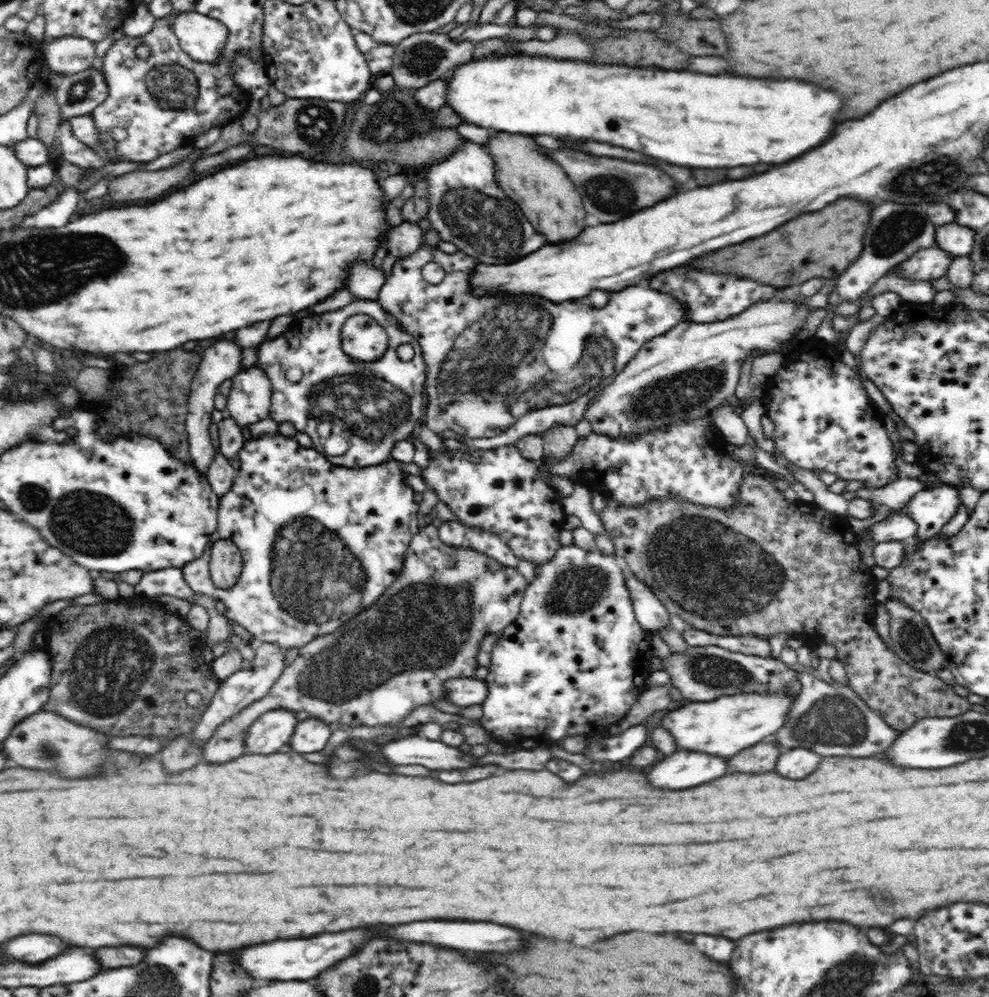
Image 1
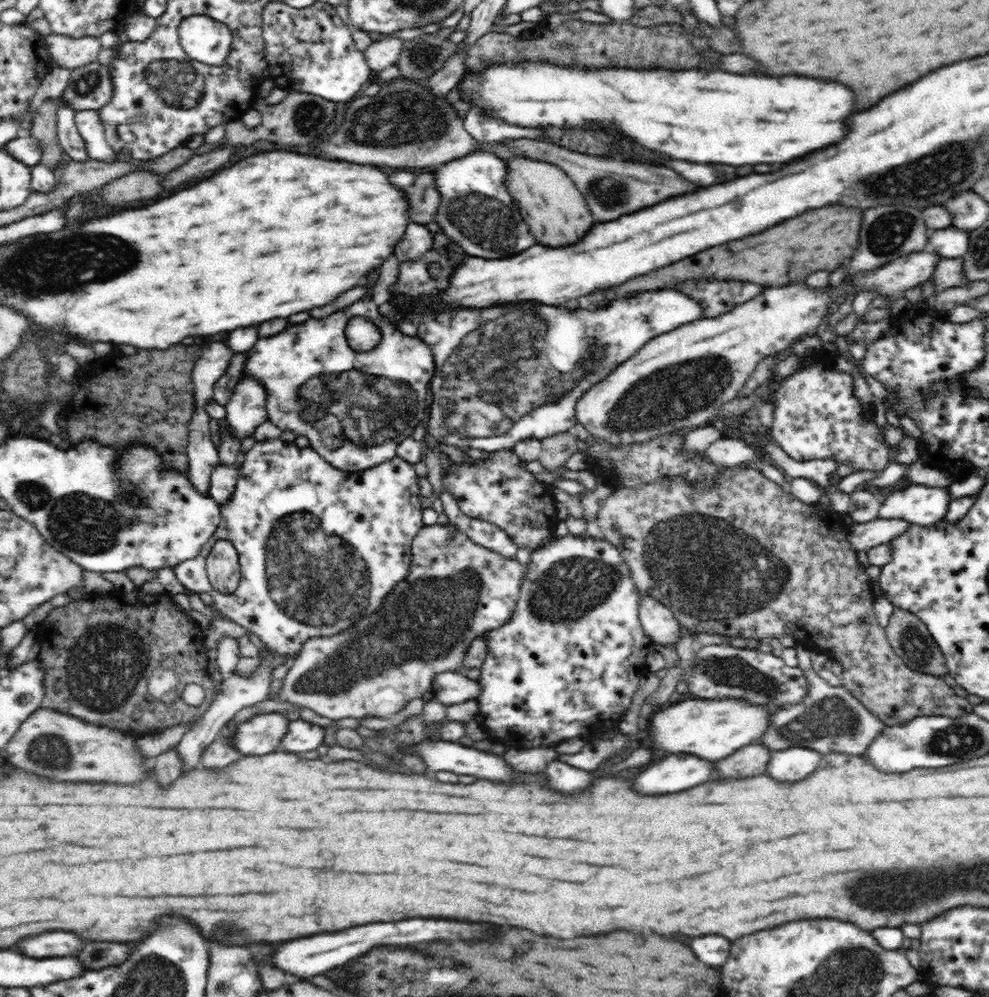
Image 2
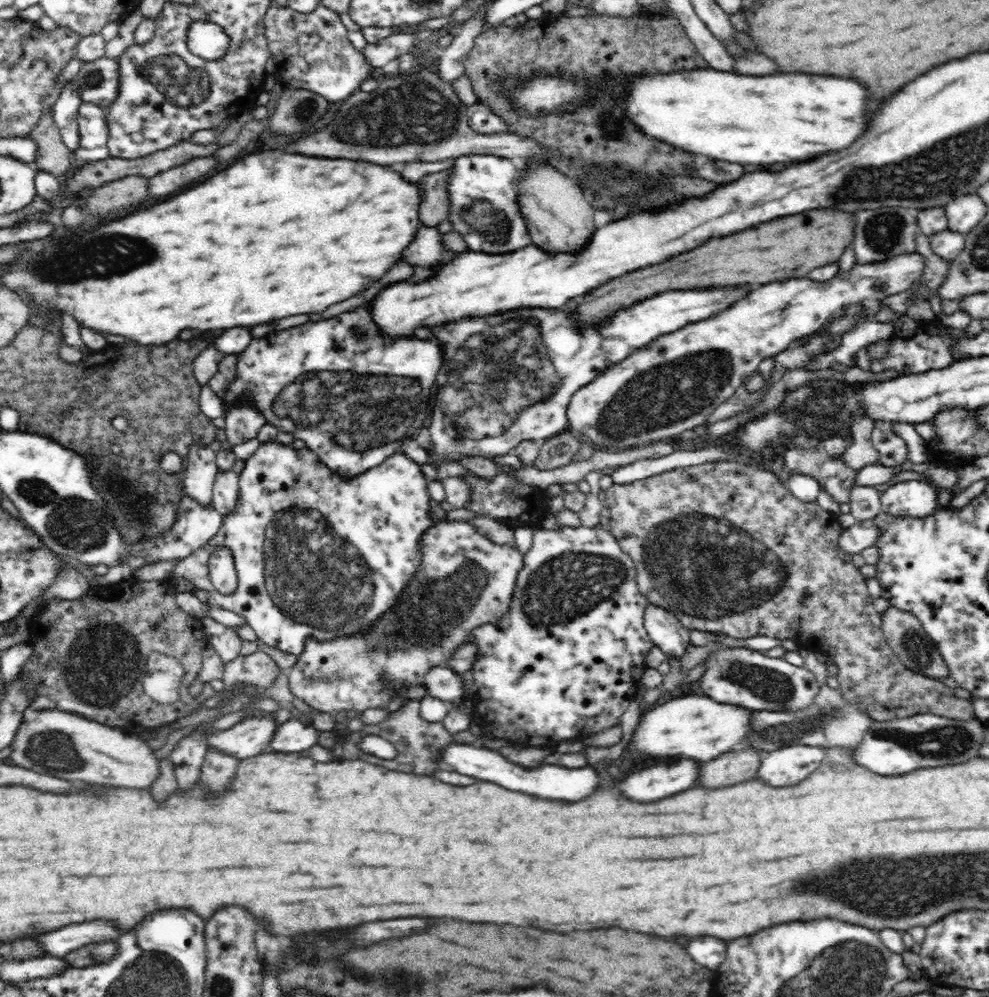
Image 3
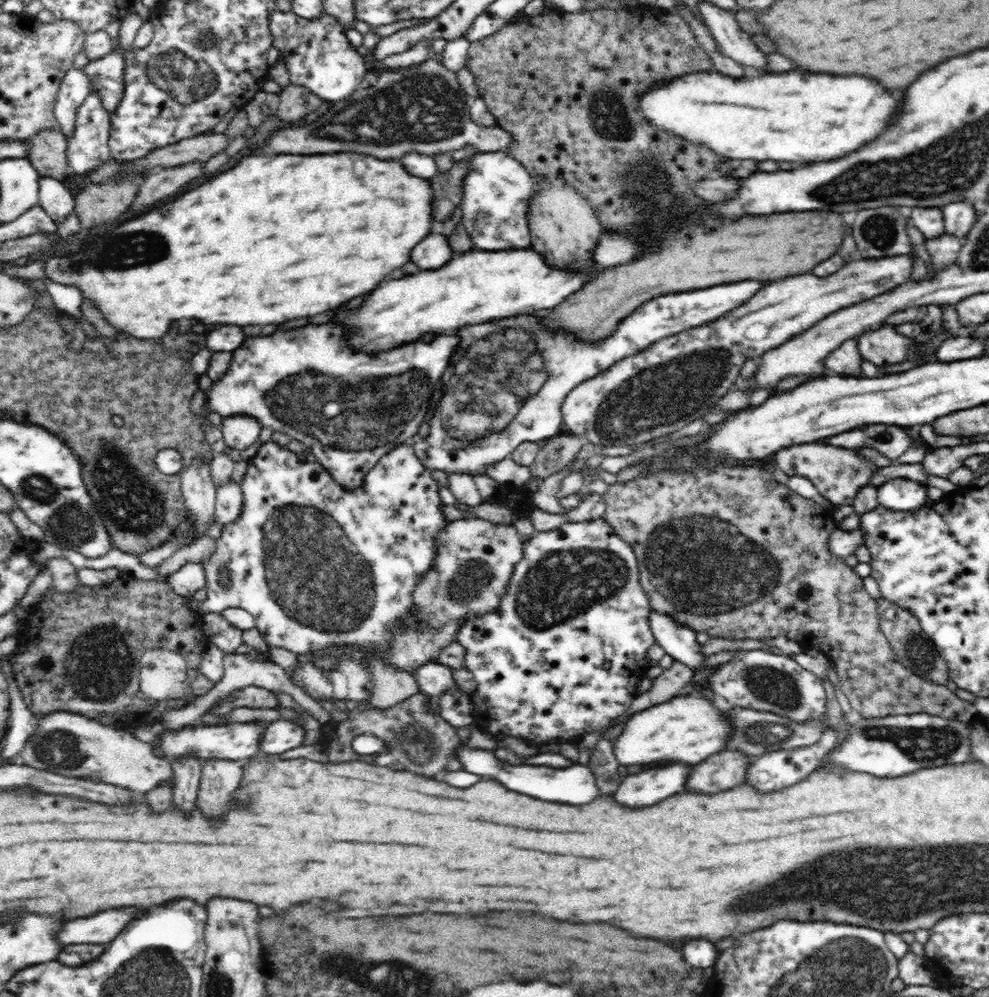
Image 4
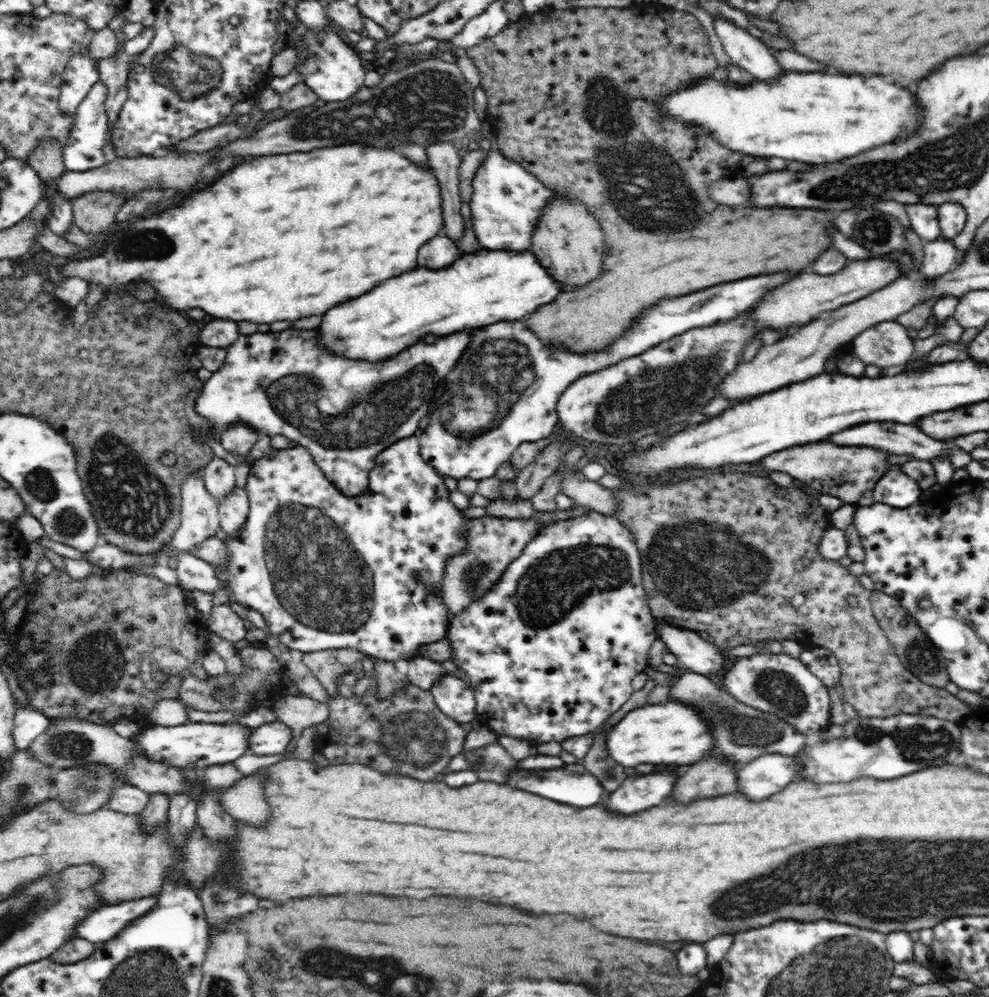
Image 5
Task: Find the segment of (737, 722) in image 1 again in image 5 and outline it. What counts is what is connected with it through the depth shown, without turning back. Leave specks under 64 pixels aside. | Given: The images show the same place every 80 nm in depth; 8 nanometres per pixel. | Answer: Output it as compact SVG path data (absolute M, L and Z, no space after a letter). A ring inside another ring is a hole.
M673 700L636 707L606 736L610 756L628 768L638 764L694 764L708 752L708 728L684 704Z

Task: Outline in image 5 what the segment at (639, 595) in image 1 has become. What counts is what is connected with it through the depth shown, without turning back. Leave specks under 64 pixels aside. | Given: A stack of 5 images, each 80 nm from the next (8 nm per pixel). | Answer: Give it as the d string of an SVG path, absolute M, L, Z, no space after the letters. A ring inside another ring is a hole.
M657 626L658 640L668 647L670 653L677 656L678 667L687 668L704 675L724 672L726 657L718 653L718 648L711 642L702 639L696 631L682 627Z

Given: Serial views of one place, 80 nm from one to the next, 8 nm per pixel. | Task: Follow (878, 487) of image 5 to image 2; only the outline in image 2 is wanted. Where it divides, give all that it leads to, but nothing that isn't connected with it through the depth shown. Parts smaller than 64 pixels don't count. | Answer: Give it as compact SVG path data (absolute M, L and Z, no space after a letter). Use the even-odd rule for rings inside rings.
M914 486L904 492L888 495L888 500L880 505L878 515L881 519L901 518L911 524L934 526L946 518L948 506L953 498L948 487Z

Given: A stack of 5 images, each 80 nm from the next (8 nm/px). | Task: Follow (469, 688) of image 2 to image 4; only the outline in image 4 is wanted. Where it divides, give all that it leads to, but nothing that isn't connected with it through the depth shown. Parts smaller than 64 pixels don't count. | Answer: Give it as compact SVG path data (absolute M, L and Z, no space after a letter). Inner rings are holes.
M428 662L422 664L412 672L421 692L428 694L430 698L442 696L448 690L457 688L456 681L452 677L452 671L449 666L438 662Z

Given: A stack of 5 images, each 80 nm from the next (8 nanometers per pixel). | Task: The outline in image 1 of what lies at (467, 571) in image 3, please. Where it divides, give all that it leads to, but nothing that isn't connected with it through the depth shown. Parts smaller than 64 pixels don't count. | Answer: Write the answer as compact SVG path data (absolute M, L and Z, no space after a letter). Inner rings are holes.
M432 524L420 528L419 532L416 533L410 541L402 574L398 576L398 579L388 588L385 594L382 594L382 596L376 600L376 604L370 606L368 612L364 612L364 614L360 613L360 616L349 620L343 627L340 627L339 631L316 637L315 640L301 647L298 655L294 658L294 662L282 671L282 674L276 679L271 690L268 691L268 694L263 699L252 702L252 704L243 708L244 710L242 710L238 716L232 716L231 719L226 720L223 725L216 728L215 733L205 742L204 746L202 746L204 752L201 760L206 763L222 764L248 754L246 747L244 747L246 746L244 738L246 738L246 732L248 732L250 724L254 724L254 720L260 719L262 714L278 708L294 711L295 713L304 711L316 719L320 719L325 723L333 723L334 725L344 724L351 727L368 726L368 728L373 728L374 726L394 726L398 724L398 722L402 722L409 714L412 714L412 711L416 710L418 706L432 704L432 702L436 702L436 700L446 700L444 682L450 680L450 678L474 677L474 672L476 672L476 669L479 667L476 658L478 658L478 651L480 651L481 648L481 641L484 636L496 635L502 632L504 628L516 620L516 616L521 612L521 599L525 596L527 587L527 581L518 569L504 567L499 561L488 557L487 553L480 552L479 549L471 548L468 544L447 544L446 541L443 541L442 537L439 536L439 529Z

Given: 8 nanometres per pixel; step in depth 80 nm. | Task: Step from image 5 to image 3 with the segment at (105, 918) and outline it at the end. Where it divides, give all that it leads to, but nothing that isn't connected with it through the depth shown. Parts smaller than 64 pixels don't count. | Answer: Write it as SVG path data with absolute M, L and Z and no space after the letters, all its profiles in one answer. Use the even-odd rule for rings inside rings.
M86 922L86 924L70 924L60 930L48 932L48 944L44 947L50 951L52 956L64 958L66 954L78 950L81 946L116 938L120 936L118 930L110 922Z

